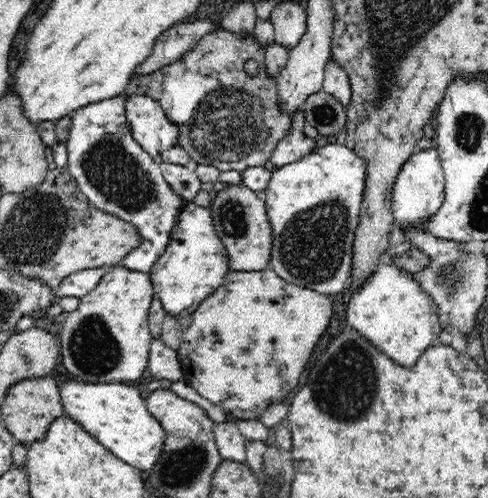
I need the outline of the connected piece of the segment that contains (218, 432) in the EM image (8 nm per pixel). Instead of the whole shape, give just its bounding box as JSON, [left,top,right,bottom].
[213,416,247,463]

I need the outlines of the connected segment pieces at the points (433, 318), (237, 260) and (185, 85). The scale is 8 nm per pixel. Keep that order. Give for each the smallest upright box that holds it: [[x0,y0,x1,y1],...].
[[348,264,442,366],[208,184,273,272],[138,28,293,173]]

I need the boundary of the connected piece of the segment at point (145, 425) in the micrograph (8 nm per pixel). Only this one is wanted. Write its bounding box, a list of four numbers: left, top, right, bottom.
[60,381,166,470]

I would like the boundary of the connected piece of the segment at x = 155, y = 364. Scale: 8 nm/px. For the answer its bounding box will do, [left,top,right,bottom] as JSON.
[148,336,184,381]

